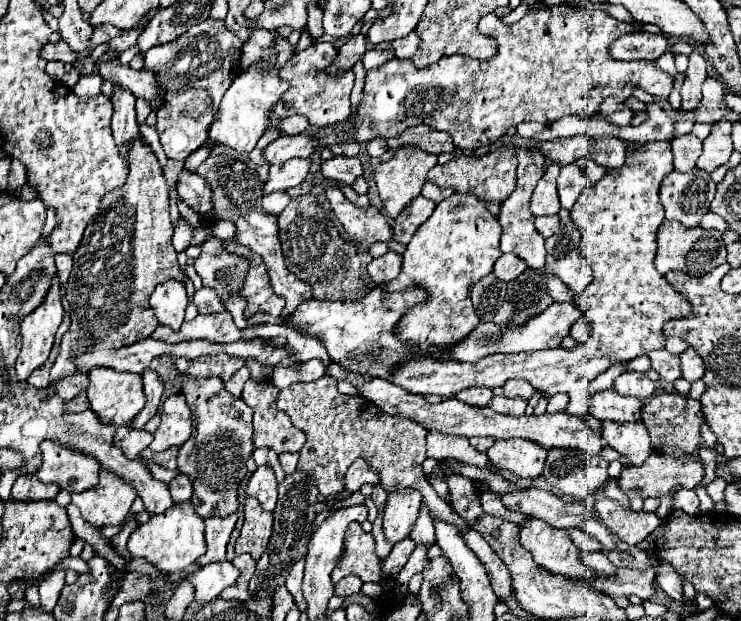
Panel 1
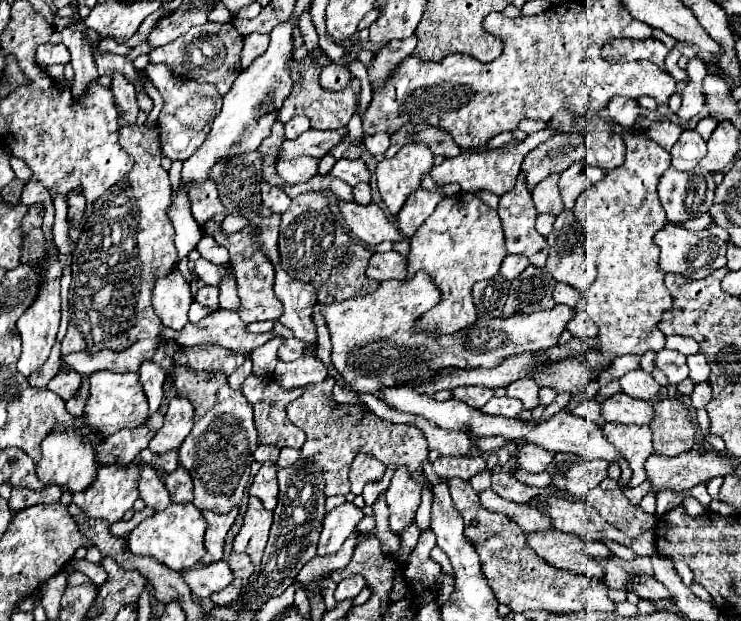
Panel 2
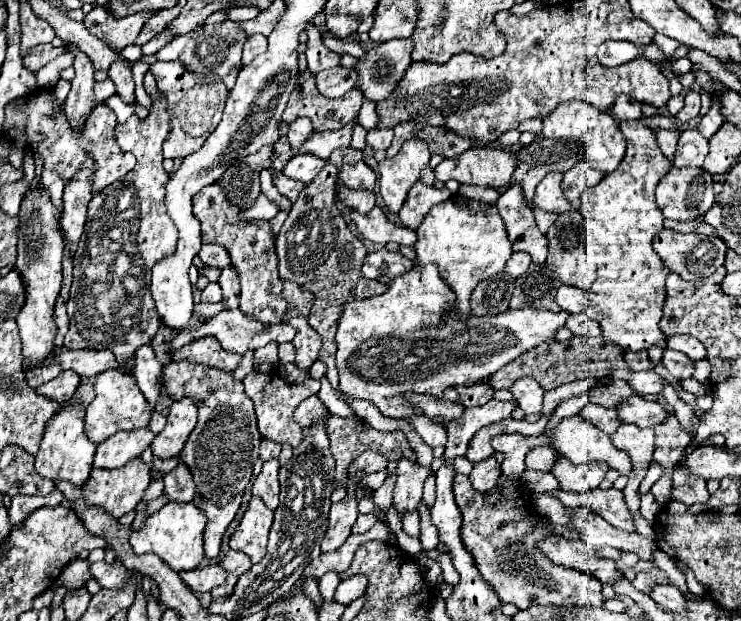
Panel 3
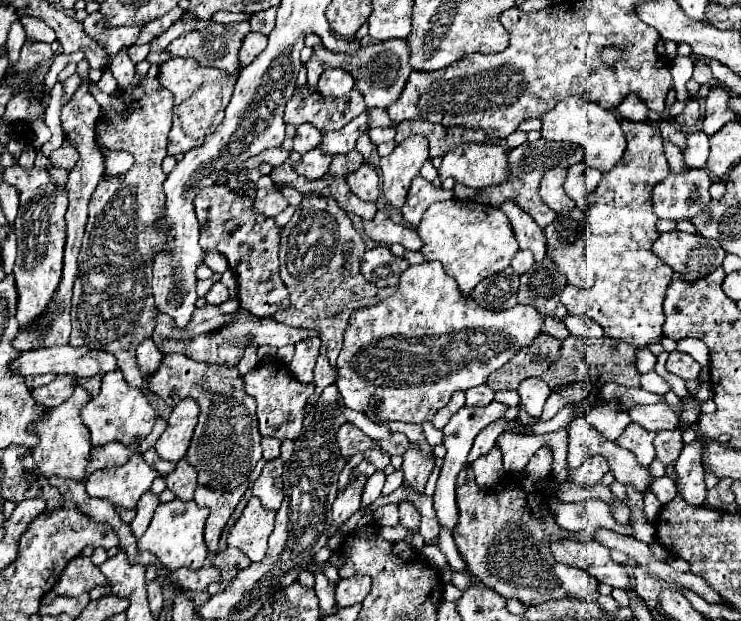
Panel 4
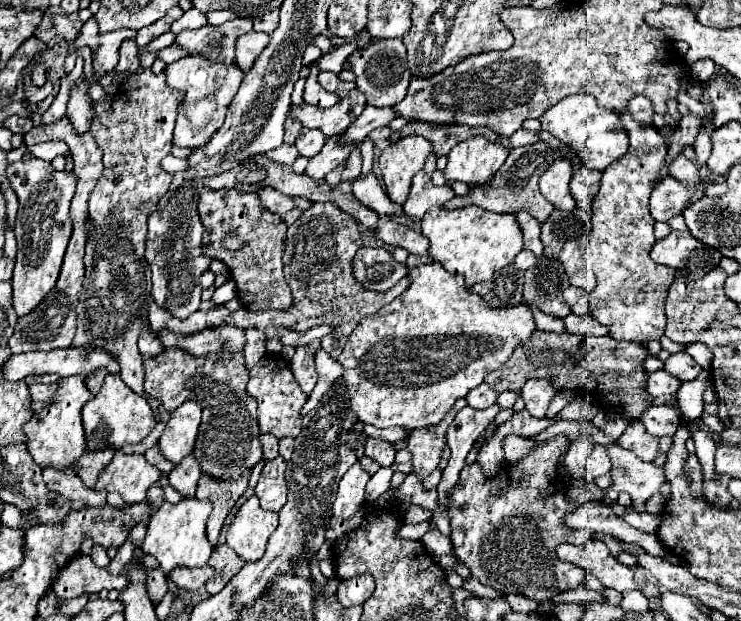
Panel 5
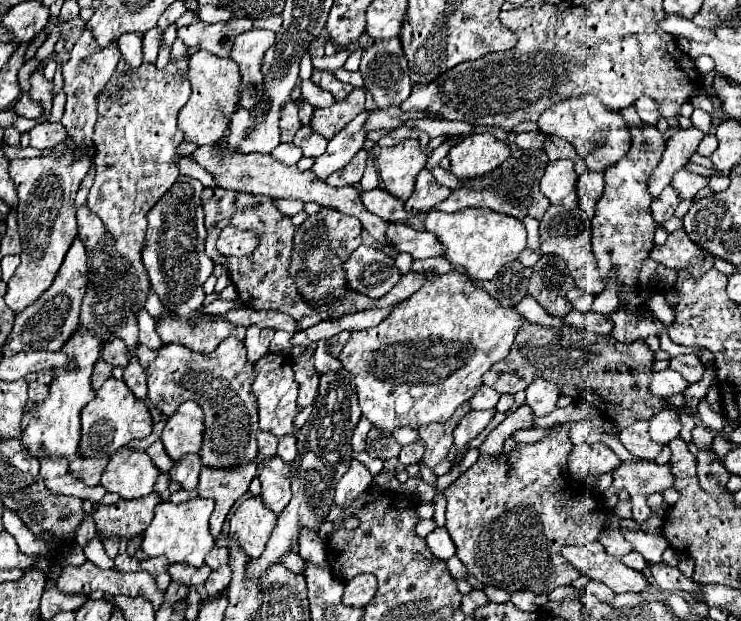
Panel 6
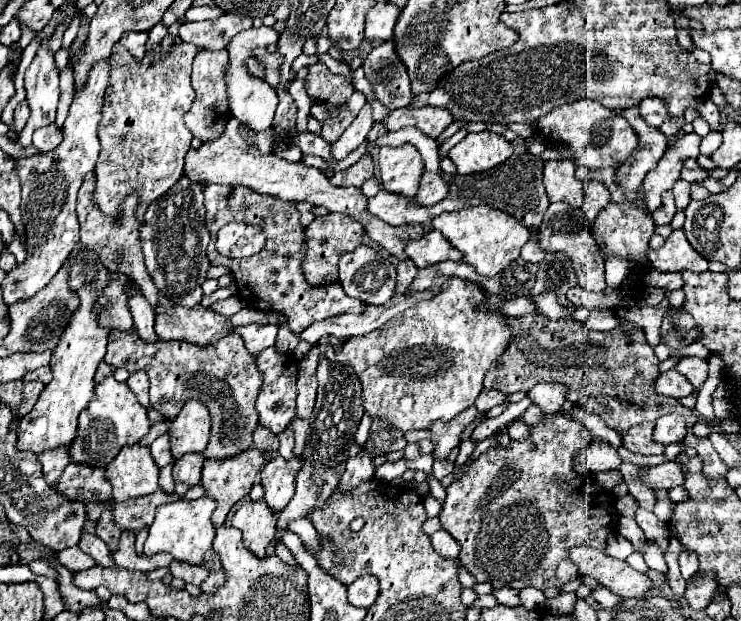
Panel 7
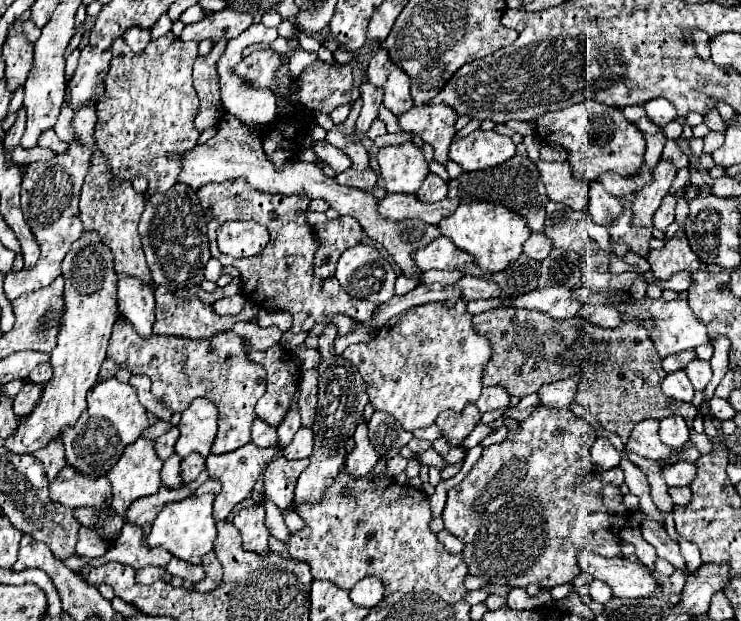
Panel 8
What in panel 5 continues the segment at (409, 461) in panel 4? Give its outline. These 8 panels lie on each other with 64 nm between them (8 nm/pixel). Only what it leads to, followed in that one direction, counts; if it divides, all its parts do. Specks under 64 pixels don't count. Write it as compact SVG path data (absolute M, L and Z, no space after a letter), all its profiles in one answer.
M458 400L456 408L448 412L448 418L442 420L442 424L434 426L434 432L428 432L428 428L418 428L410 434L408 438L408 450L414 454L412 464L414 464L414 474L420 476L422 480L436 470L442 450L446 448L446 432L456 414L466 406L466 400Z

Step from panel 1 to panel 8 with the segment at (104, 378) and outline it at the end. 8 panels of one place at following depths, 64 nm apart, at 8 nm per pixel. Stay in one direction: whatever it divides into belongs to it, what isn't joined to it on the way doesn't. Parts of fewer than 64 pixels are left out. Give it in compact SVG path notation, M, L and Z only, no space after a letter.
M116 378L96 382L88 392L88 410L72 428L64 428L60 434L62 444L66 448L66 462L70 468L90 478L106 476L112 470L112 466L120 460L122 450L138 436L142 436L142 432L148 426L150 424L146 410L138 402L134 386L130 386L128 382L120 382Z

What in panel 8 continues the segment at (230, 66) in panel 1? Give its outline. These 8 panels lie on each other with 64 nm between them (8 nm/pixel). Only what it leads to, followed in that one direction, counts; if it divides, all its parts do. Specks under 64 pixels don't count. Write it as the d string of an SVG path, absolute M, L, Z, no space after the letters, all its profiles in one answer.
M222 10L222 12L214 12L210 16L206 16L204 20L196 22L196 24L188 24L180 36L180 40L192 40L192 42L200 42L204 38L210 40L220 40L220 38L238 38L250 24L254 22L254 18L246 12L236 12L236 10Z

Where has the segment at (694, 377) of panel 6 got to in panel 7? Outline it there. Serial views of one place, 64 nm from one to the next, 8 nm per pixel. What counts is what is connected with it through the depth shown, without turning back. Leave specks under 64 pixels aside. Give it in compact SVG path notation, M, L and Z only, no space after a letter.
M686 356L676 364L676 370L690 380L694 390L700 390L702 384L706 382L706 378L708 378L708 362L700 360L700 358Z

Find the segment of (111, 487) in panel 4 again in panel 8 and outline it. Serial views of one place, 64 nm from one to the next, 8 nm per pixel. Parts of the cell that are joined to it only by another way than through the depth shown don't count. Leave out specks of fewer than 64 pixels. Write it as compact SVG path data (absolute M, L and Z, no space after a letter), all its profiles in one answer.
M138 438L134 444L128 444L122 458L118 460L118 464L108 474L108 480L112 484L112 508L120 516L124 516L134 500L144 498L144 496L152 496L162 484L160 482L160 468L162 468L162 460L156 454L154 440Z

